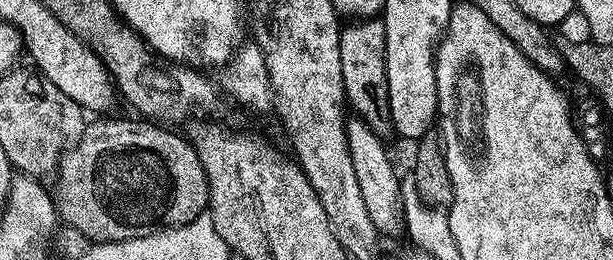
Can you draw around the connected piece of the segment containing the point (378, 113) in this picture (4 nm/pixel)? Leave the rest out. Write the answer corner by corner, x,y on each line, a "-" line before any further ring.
355,19
339,30
341,75
346,100
372,129
383,131
391,125
389,111
389,79
387,78
387,40
385,27
379,19

